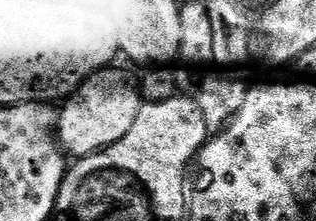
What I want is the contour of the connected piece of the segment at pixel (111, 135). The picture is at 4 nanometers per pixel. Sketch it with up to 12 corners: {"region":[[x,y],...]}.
{"region":[[106,68],[60,107],[55,137],[89,158],[131,132],[143,99]]}

